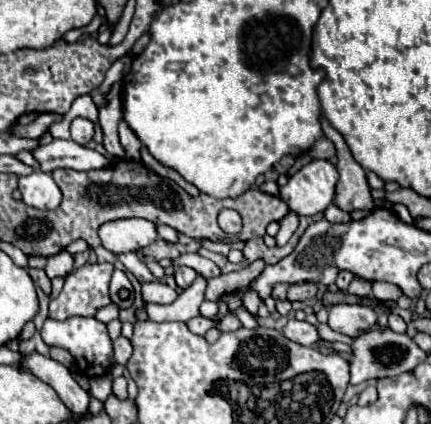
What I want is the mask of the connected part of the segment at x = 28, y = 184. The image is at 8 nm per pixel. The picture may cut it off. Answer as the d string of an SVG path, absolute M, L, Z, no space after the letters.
M32 172L28 176L20 176L18 190L22 194L24 204L40 210L52 210L60 204L60 190L50 174L46 172Z

